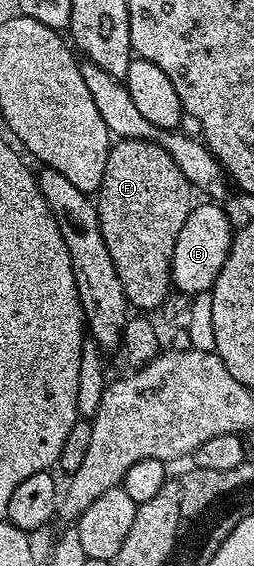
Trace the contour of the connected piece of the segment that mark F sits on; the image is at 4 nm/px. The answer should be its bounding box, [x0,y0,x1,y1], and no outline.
[96,138,192,311]

